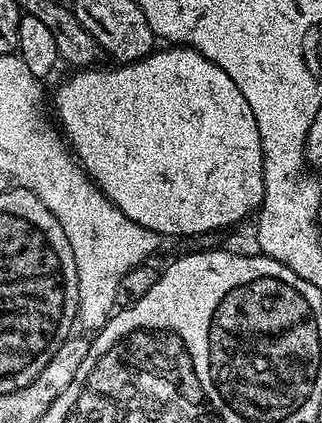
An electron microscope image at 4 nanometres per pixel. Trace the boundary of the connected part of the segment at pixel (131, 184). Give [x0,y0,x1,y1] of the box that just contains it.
[56,45,264,237]

